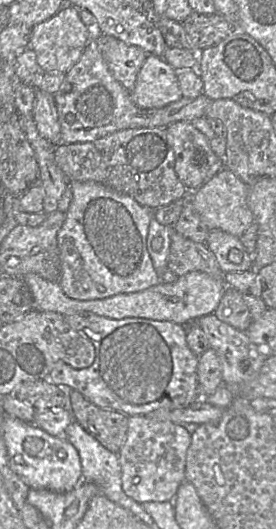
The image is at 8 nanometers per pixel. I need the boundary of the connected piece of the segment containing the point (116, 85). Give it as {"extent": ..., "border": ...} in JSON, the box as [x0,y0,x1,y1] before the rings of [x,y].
{"extent":[53,38,212,144],"border":[[[91,38],[86,45],[79,60],[65,73],[66,79],[71,83],[72,89],[63,94],[53,94],[60,124],[60,141],[64,144],[88,142],[104,137],[113,132],[128,128],[166,128],[178,121],[191,122],[204,116],[212,99],[201,93],[196,98],[184,98],[170,103],[162,108],[143,109],[136,106],[127,91],[112,75],[107,63],[100,53],[96,38]]]}

